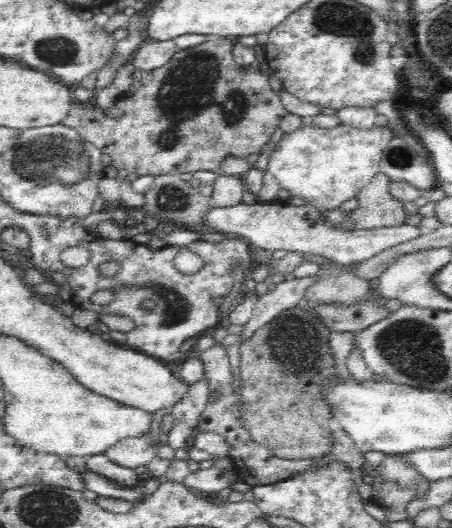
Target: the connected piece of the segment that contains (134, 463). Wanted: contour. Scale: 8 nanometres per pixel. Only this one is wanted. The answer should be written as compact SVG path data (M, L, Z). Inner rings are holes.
M151 434L143 437L125 438L106 450L104 455L122 468L134 470L138 466L147 466L157 455L157 449L150 437Z

